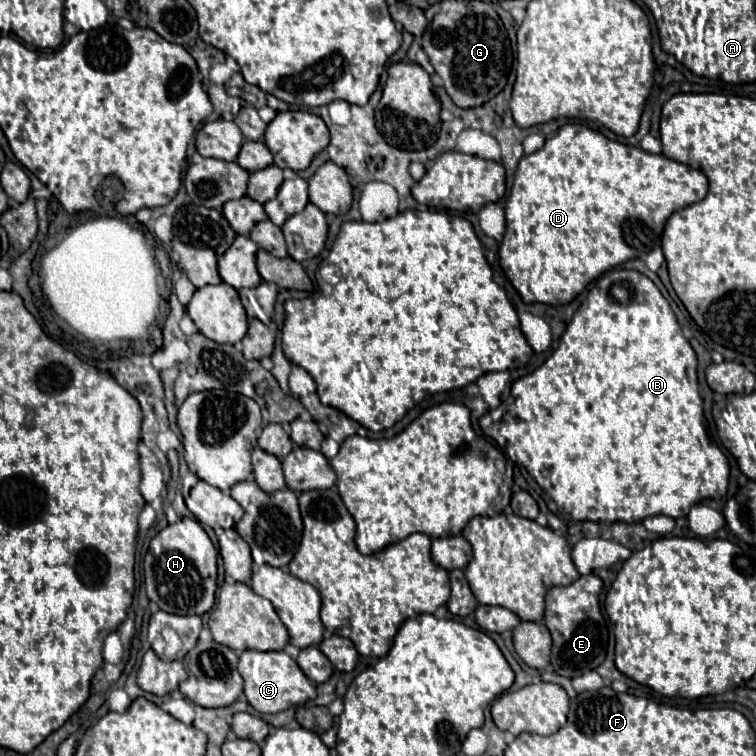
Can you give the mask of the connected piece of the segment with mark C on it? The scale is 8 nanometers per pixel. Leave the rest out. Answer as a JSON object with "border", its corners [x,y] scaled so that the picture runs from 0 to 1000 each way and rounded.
{"border":[[[323,860],[317,865],[315,889],[323,897],[323,918],[331,934],[341,942],[373,942],[386,934],[399,934],[418,923],[418,905],[402,894],[397,881],[373,860],[368,862],[341,862]]]}

